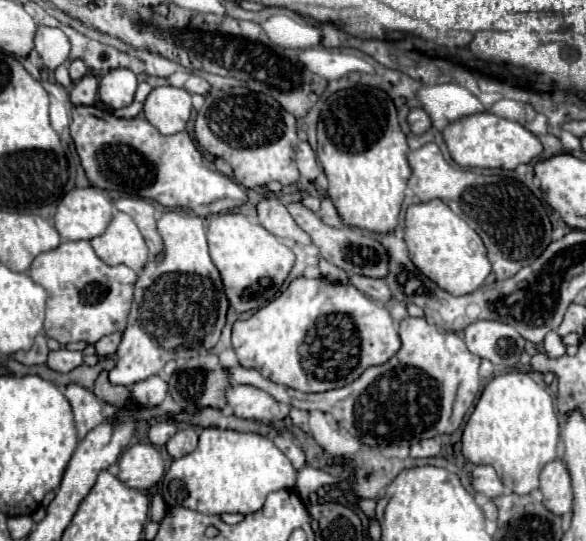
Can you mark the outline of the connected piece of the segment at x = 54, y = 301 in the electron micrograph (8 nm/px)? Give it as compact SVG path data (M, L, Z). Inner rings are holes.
M66 241L38 255L30 267L30 277L48 293L44 333L60 345L74 341L96 343L114 331L126 329L132 291L138 279L136 271L126 265L106 265L96 257L90 241Z

